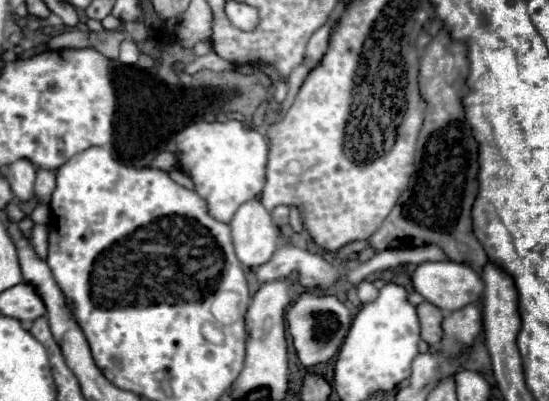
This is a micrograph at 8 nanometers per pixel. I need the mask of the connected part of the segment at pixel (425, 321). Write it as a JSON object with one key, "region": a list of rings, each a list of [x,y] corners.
{"region":[[[421,302],[417,306],[417,316],[419,316],[419,322],[421,322],[421,338],[431,346],[441,342],[443,312],[437,306],[433,306],[431,302]]]}

